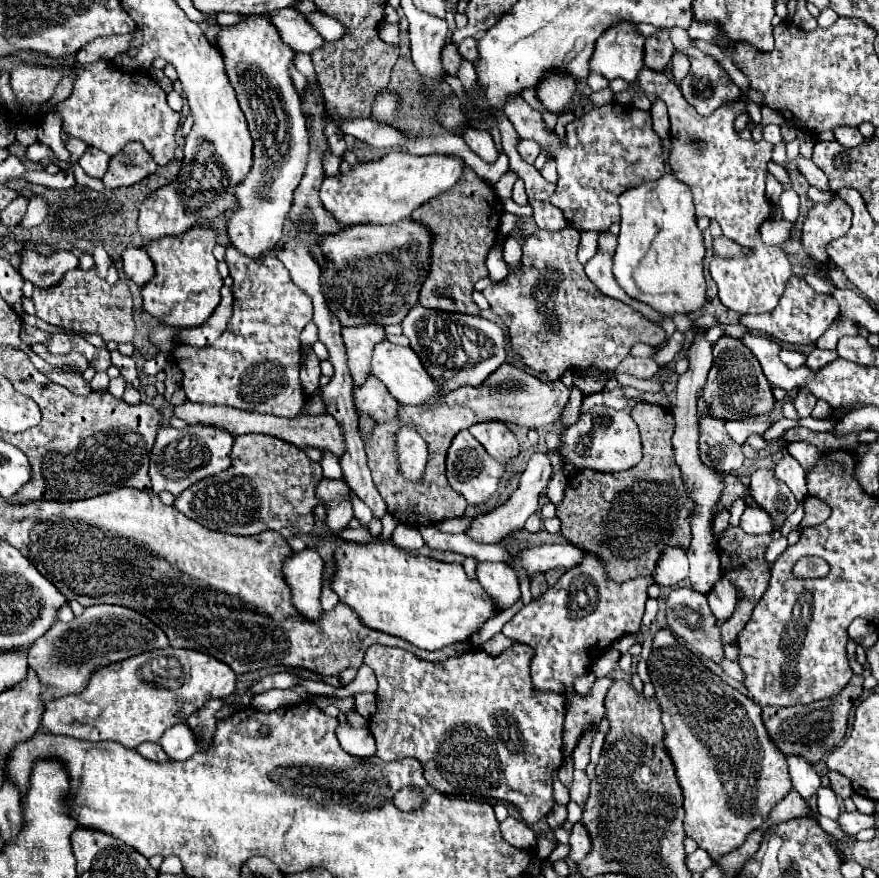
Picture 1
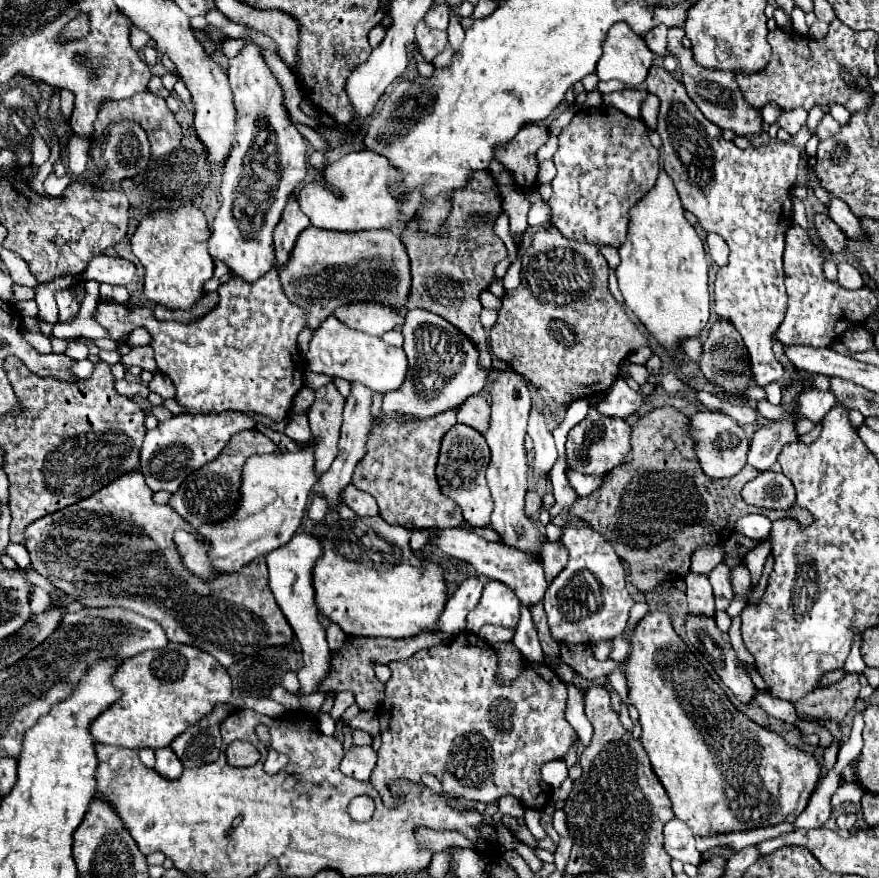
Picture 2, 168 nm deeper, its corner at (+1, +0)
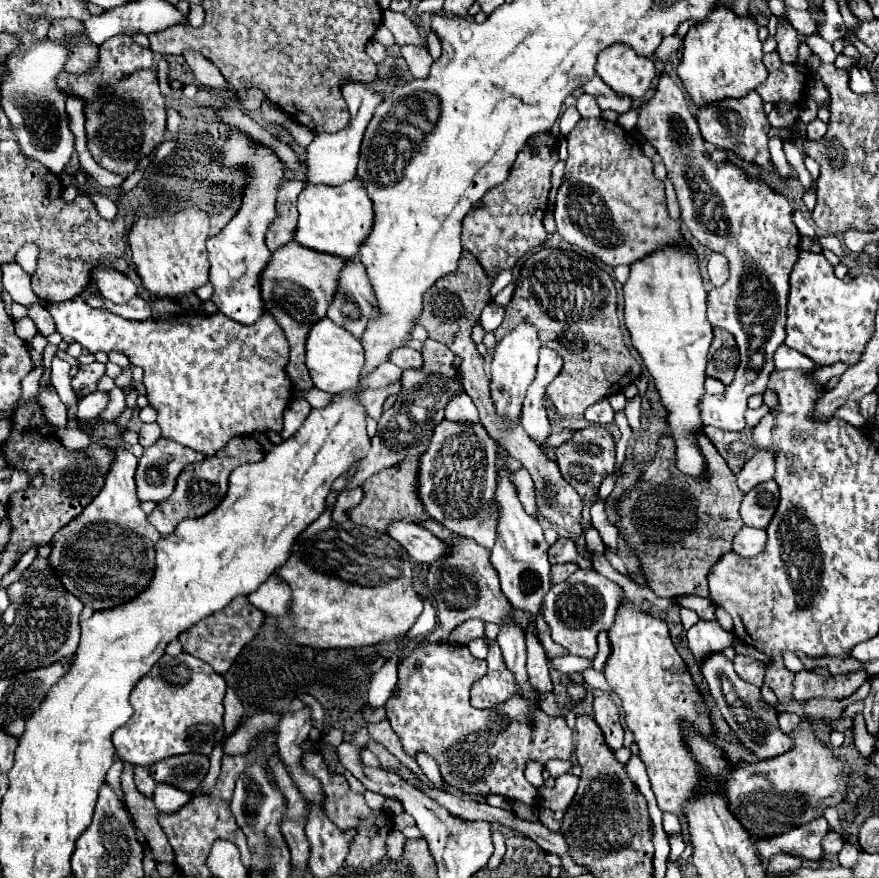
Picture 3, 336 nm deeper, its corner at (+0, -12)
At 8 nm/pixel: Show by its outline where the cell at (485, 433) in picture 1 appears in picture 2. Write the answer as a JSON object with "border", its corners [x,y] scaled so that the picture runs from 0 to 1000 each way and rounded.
{"border":[[[536,451],[529,456],[520,469],[520,481],[534,483],[536,487],[543,487],[543,492],[552,494],[556,487],[556,460],[547,451]]]}

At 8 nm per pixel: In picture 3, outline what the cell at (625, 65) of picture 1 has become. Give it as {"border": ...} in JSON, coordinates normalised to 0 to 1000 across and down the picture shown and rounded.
{"border":[[[699,50],[680,62],[678,84],[703,107],[730,112],[746,87],[742,66],[730,66],[712,50]]]}

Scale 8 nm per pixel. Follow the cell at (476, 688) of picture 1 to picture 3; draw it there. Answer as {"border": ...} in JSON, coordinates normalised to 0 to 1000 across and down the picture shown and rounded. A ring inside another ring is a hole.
{"border":[[[485,733],[482,738],[480,738],[480,736],[473,736],[473,738],[469,740],[469,745],[466,745],[462,752],[457,752],[457,756],[453,759],[453,786],[455,786],[455,790],[453,790],[453,795],[444,795],[444,797],[439,800],[439,804],[437,804],[437,806],[439,806],[441,822],[444,822],[446,831],[451,834],[451,838],[455,841],[455,845],[457,845],[457,850],[460,850],[460,856],[464,856],[466,861],[471,861],[471,859],[476,859],[476,856],[485,856],[485,859],[494,861],[494,866],[496,866],[498,872],[501,872],[501,882],[503,882],[503,886],[505,886],[505,891],[507,891],[510,895],[514,895],[514,897],[519,897],[519,900],[523,900],[523,902],[528,902],[528,904],[542,904],[542,907],[571,904],[571,907],[580,909],[580,911],[592,911],[592,913],[596,913],[596,916],[601,916],[601,918],[608,918],[608,916],[610,916],[610,897],[596,886],[596,872],[598,872],[601,866],[612,866],[612,868],[617,868],[617,870],[621,870],[626,863],[646,866],[648,859],[651,859],[651,854],[653,854],[651,831],[646,829],[646,825],[644,825],[644,820],[642,820],[639,815],[626,818],[626,815],[621,815],[612,804],[608,806],[608,809],[610,809],[610,825],[603,827],[601,820],[598,820],[603,804],[601,804],[598,797],[594,797],[594,795],[589,795],[589,793],[580,793],[580,797],[576,797],[576,800],[571,800],[571,802],[567,802],[567,804],[562,804],[562,806],[557,806],[557,809],[542,809],[542,806],[535,802],[535,797],[532,797],[532,786],[537,784],[539,774],[548,772],[551,768],[553,768],[553,752],[539,749],[530,736],[516,736],[516,733]],[[473,752],[480,756],[478,761],[471,759]]]}

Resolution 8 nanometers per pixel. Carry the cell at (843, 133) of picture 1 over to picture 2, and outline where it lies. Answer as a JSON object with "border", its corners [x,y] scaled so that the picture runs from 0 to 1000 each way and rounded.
{"border":[[[936,132],[936,137],[932,139],[932,146],[929,146],[929,155],[934,159],[952,153],[957,148],[957,141],[952,137],[948,137],[948,132]]]}

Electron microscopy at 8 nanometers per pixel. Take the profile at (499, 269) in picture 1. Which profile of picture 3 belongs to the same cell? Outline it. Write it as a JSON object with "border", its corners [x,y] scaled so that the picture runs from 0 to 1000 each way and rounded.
{"border":[[[557,344],[557,346],[548,353],[544,367],[546,367],[546,371],[548,371],[553,378],[562,378],[562,376],[571,369],[571,364],[573,364],[573,351],[567,349],[564,344]]]}

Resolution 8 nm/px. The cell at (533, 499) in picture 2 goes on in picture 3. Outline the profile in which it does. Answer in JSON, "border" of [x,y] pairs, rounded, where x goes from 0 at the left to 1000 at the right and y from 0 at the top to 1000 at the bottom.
{"border":[[[598,533],[587,535],[585,540],[580,540],[580,544],[585,547],[585,556],[589,556],[589,567],[596,576],[596,581],[603,588],[610,588],[610,572],[608,572],[608,549],[603,544],[603,540],[598,538]]]}

